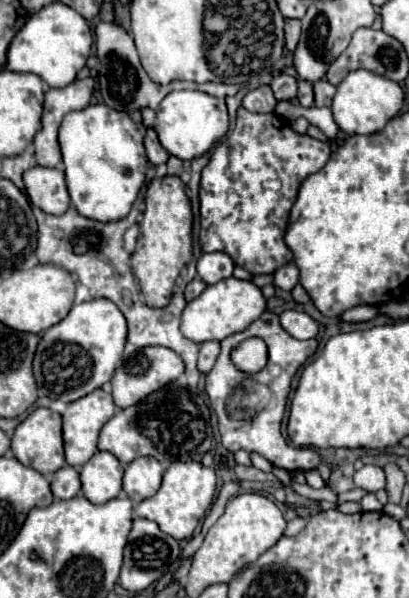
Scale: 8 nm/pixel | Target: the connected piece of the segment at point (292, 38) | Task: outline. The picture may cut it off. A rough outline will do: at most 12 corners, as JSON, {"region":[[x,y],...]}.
{"region":[[285,19],[287,49],[295,51],[301,35],[299,19]]}

